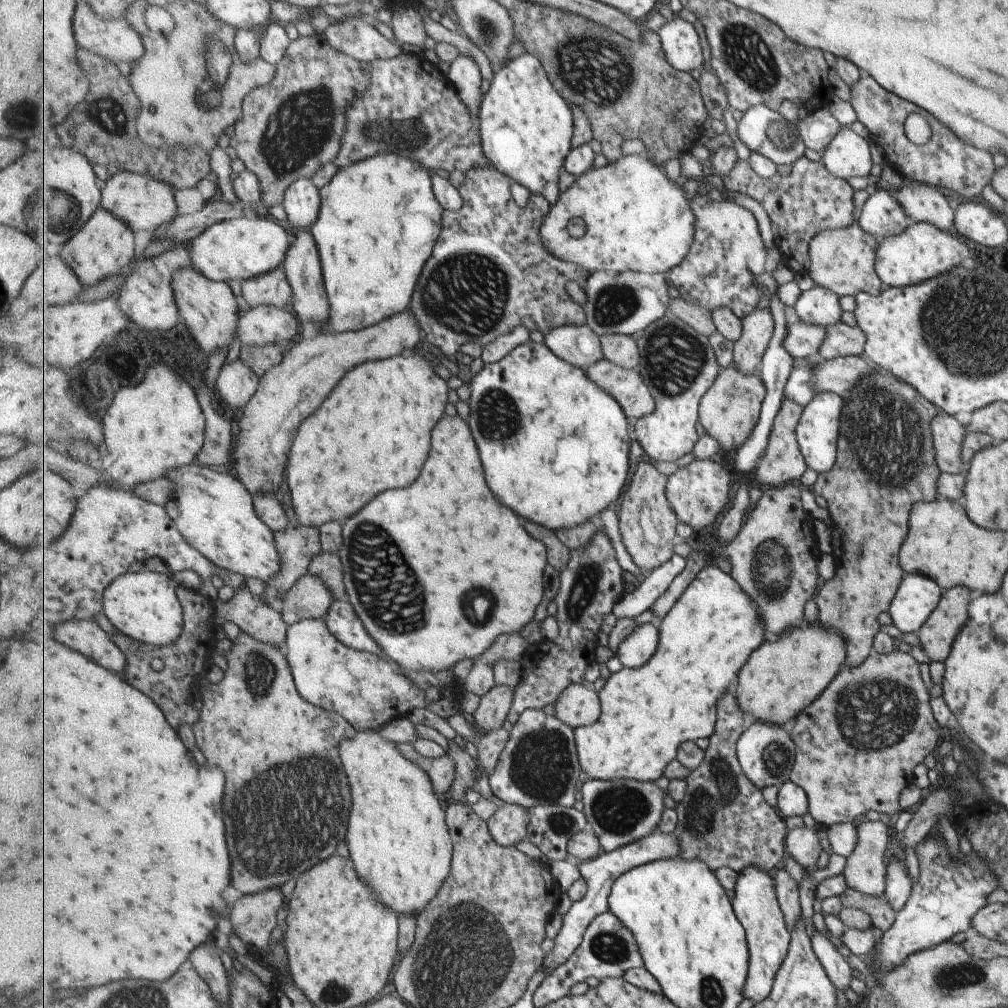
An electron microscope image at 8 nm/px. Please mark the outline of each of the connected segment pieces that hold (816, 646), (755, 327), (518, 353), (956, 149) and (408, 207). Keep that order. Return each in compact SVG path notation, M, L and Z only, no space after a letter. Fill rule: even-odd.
M817 621L811 625L804 624L801 628L789 630L779 636L777 642L765 642L759 650L753 652L753 658L749 660L749 666L741 670L739 678L739 690L735 698L739 698L739 706L745 712L749 722L769 722L784 727L787 722L797 718L801 710L807 708L815 698L819 697L828 684L836 677L843 668L845 661L845 640L837 634L833 628L823 628Z
M769 307L755 309L742 318L742 335L734 346L734 366L743 374L759 373L763 357L775 330L775 318Z
M530 340L527 344L517 346L509 356L493 364L484 365L483 369L472 377L469 384L471 396L467 403L470 407L469 424L472 428L473 436L477 438L477 444L481 446L481 458L485 462L485 474L489 474L489 482L493 482L493 492L497 498L501 498L511 510L517 510L517 514L535 520L539 524L545 524L545 528L557 532L564 528L575 528L581 524L587 524L589 521L595 521L591 516L597 512L605 510L611 502L617 502L625 482L627 474L632 474L629 470L631 460L631 438L629 438L629 422L625 411L621 408L621 403L613 398L612 394L605 392L603 388L597 386L592 378L582 368L577 368L563 358L559 358L545 343L533 342Z
M865 72L861 74L857 84L850 86L850 95L848 103L853 107L856 120L867 128L869 138L881 148L886 163L899 170L911 182L941 186L965 197L979 196L983 187L990 183L995 168L987 152L977 150L955 138L951 130L947 130L925 110L881 90ZM913 112L923 116L931 128L931 136L925 144L911 144L903 134L903 122Z
M381 152L381 154L375 154L375 156L365 158L361 162L355 162L351 166L341 167L339 172L335 174L335 178L325 188L320 189L322 198L320 217L311 226L311 233L313 238L316 238L322 269L324 270L324 280L329 296L329 304L331 306L331 316L323 324L323 330L329 333L363 330L364 328L375 326L379 322L385 322L389 316L393 318L393 314L399 314L399 312L406 311L407 308L410 308L409 304L412 301L412 296L416 293L416 286L420 282L419 276L421 276L425 264L429 262L429 258L433 254L433 248L435 248L435 244L439 240L441 226L443 226L441 224L441 214L444 214L445 208L441 206L440 202L435 200L437 196L433 194L432 173L423 164L419 164L419 162L411 160L411 158L400 156L397 152Z

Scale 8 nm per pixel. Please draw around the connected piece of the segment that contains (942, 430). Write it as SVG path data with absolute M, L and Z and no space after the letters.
M939 411L931 420L930 428L935 464L940 472L963 473L968 467L960 458L964 427L952 415Z

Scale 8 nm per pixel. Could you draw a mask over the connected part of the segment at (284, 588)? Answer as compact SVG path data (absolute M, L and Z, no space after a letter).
M299 524L291 532L273 532L275 544L281 556L281 572L264 582L265 591L260 594L269 606L278 606L280 596L287 594L303 576L310 573L311 562L321 554L320 528Z

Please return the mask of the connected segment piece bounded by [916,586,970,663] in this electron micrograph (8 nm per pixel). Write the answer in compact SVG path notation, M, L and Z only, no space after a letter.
M956 586L941 593L937 606L917 630L919 647L929 662L944 662L949 654L951 642L967 620L969 592L963 586Z

